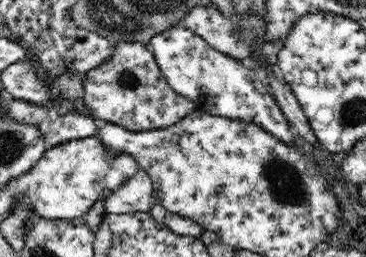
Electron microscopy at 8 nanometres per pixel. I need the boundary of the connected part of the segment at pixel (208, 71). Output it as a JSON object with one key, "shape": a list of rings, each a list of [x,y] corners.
{"shape":[[[180,24],[154,36],[149,45],[162,75],[171,88],[177,95],[192,100],[196,110],[255,123],[282,143],[294,144],[294,130],[291,123],[286,119],[276,100],[268,93],[264,85],[266,77],[260,69],[254,71],[245,67],[240,60],[210,47],[205,39]]]}

